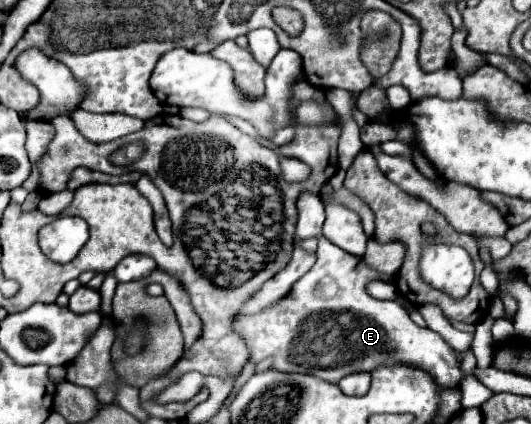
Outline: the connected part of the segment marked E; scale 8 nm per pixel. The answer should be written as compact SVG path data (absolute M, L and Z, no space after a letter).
M302 192L298 198L296 238L306 240L318 236L318 260L312 270L296 282L292 294L284 298L284 302L278 302L266 312L236 318L234 328L248 342L250 362L272 356L274 370L316 374L328 382L338 382L354 372L372 372L380 364L408 362L426 370L444 388L462 384L462 358L440 334L416 326L398 302L376 300L366 292L370 282L394 280L394 276L370 268L364 258L348 254L328 242L320 234L322 222L324 204L320 196Z

